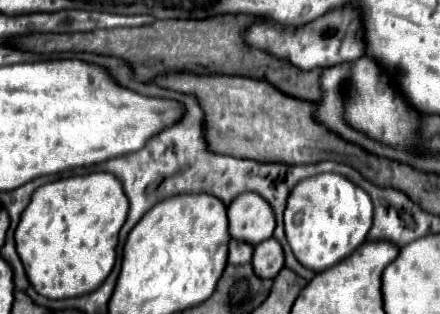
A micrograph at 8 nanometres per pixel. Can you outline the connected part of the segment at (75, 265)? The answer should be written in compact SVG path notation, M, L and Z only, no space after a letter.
M108 172L64 178L40 186L16 228L16 252L40 296L74 298L96 290L112 272L118 232L128 214L122 184Z

